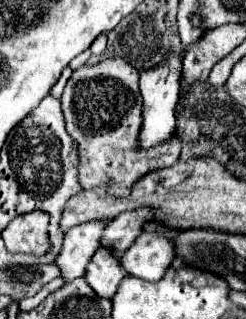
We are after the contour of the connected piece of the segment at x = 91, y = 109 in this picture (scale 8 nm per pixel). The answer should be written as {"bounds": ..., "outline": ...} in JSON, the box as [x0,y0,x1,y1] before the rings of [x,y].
{"bounds":[61,57,183,197],"outline":[[[109,57],[73,71],[61,95],[61,103],[67,133],[79,145],[79,177],[83,189],[105,187],[107,193],[115,197],[127,197],[141,177],[179,161],[183,141],[177,133],[151,149],[139,145],[143,125],[139,71],[121,57]]]}

